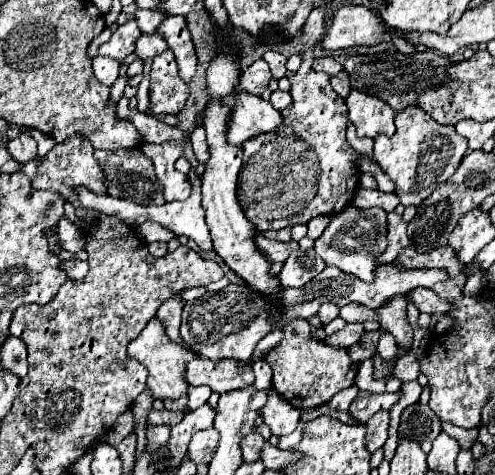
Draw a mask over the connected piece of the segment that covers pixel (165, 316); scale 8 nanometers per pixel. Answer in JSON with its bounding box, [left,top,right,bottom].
[156,295,184,345]

